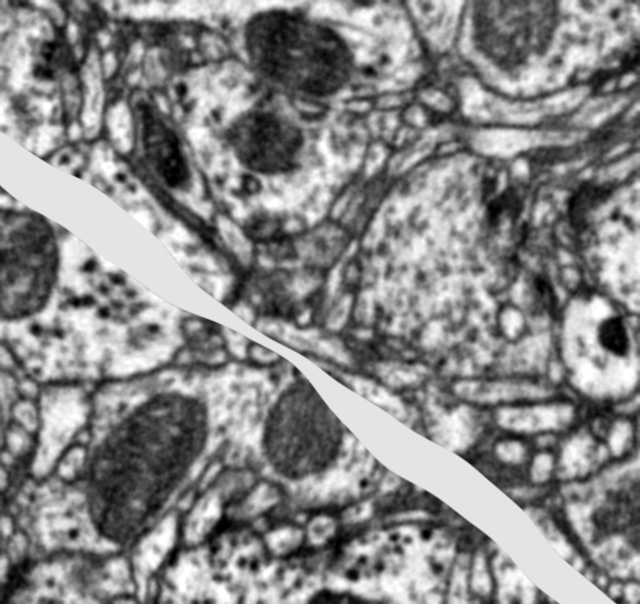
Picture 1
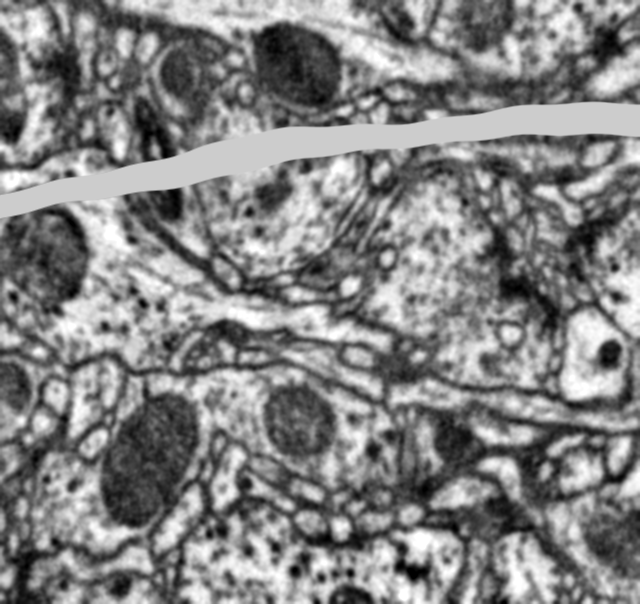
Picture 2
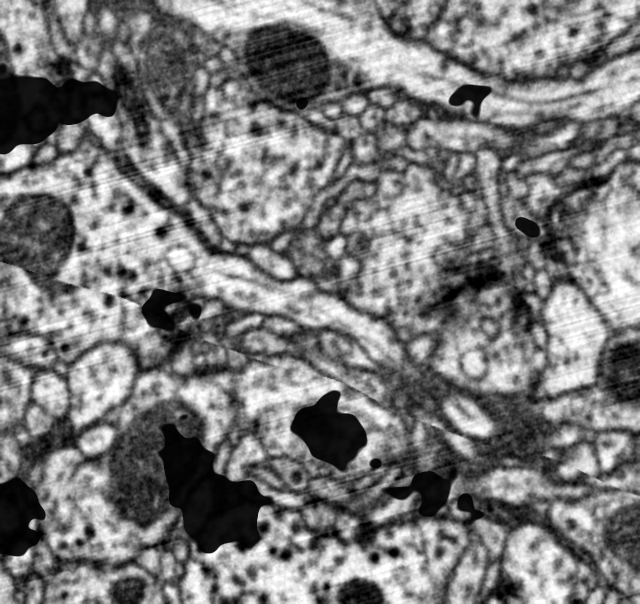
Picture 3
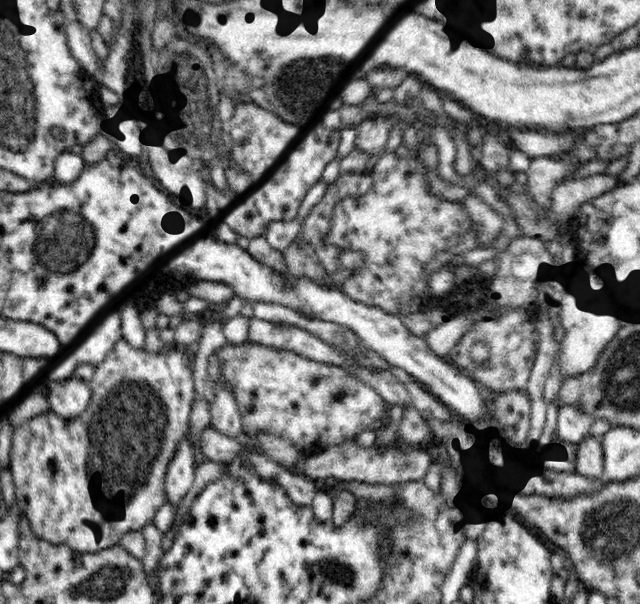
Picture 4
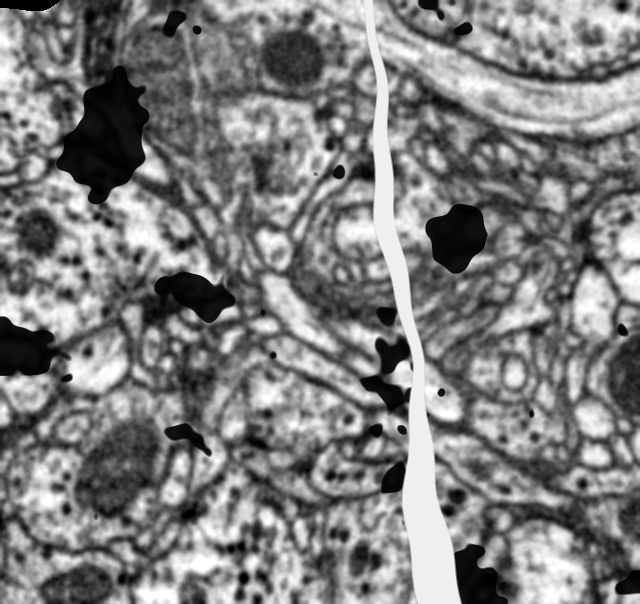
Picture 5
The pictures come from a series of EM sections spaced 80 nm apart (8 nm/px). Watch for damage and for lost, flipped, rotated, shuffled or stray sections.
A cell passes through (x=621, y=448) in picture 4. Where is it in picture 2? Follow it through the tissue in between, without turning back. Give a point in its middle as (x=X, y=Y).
(x=619, y=449)

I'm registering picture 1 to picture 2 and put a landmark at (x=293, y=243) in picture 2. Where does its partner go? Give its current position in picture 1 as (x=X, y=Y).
(x=290, y=205)

